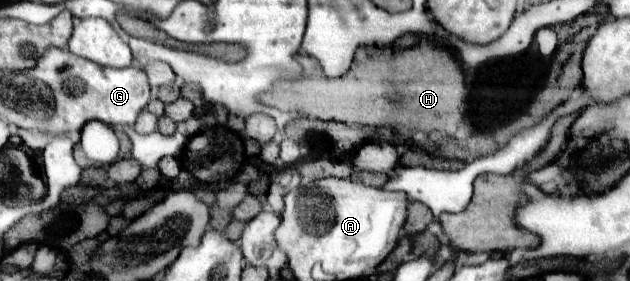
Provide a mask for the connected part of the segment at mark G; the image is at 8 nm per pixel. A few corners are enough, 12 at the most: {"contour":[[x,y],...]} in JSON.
{"contour":[[50,50],[28,76],[56,110],[40,128],[134,126],[150,100],[140,66],[108,68]]}

